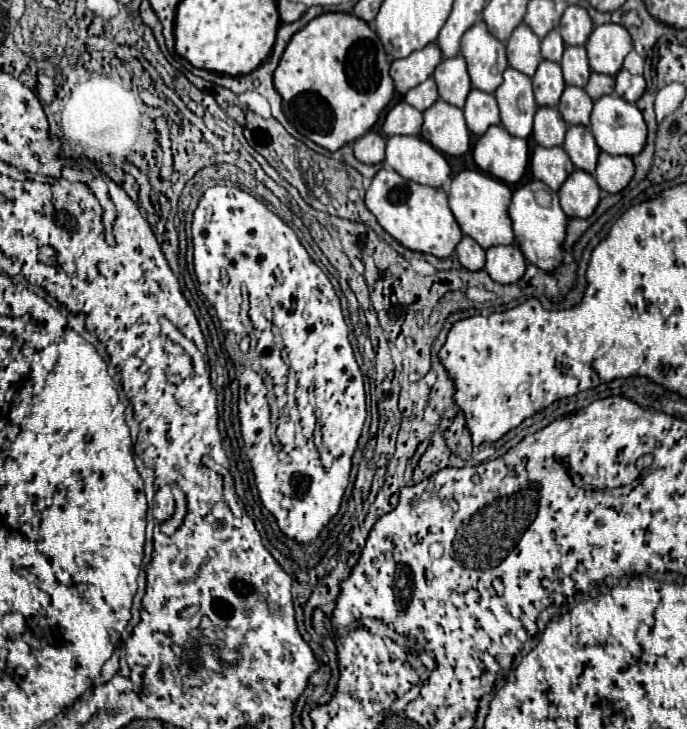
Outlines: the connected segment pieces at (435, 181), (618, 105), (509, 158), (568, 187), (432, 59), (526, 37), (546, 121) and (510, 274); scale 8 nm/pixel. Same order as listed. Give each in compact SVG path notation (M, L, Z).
M394 135L386 141L384 163L404 179L446 187L450 183L450 167L442 153L418 135Z
M610 93L610 95L594 101L594 109L590 115L590 129L596 139L596 145L610 155L634 157L642 151L642 147L646 143L646 123L642 119L642 113L638 111L636 105L628 103L626 99L618 97L616 93Z
M492 125L482 137L476 139L472 155L484 173L514 185L526 171L528 143L526 139L506 133L502 125Z
M574 169L562 183L558 197L560 197L562 209L568 217L586 219L594 213L594 209L600 201L600 187L590 173L582 171L582 169Z
M436 41L414 51L412 55L408 55L404 59L394 59L392 67L390 67L390 75L394 79L396 91L400 95L404 95L414 85L420 85L422 81L426 81L442 59L444 57L442 57L442 51L438 49Z
M520 23L512 31L508 45L506 45L506 51L508 51L510 67L522 71L528 77L534 75L538 63L542 61L540 39L534 35L534 31L526 23Z
M538 107L534 115L534 131L532 137L542 147L556 147L564 143L566 135L566 121L562 121L562 115L556 107Z
M496 245L486 249L484 269L498 283L516 283L526 271L526 257L516 245Z

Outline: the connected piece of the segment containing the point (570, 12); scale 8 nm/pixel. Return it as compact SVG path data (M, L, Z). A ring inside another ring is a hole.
M568 5L560 19L560 35L566 45L584 45L592 33L592 19L584 7Z

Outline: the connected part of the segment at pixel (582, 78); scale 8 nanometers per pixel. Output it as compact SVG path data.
M566 47L566 53L564 53L560 65L564 71L564 81L568 85L586 87L586 81L590 77L590 65L588 65L584 47Z

